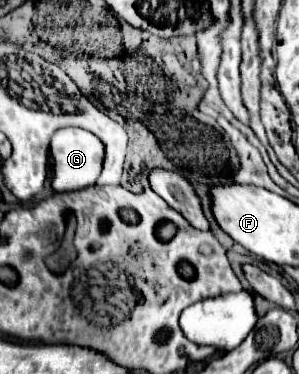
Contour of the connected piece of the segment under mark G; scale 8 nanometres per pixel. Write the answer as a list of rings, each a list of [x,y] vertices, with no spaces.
[[[61,128],[51,138],[51,160],[53,160],[53,188],[55,192],[81,190],[97,182],[103,168],[105,148],[103,142],[83,128]]]

